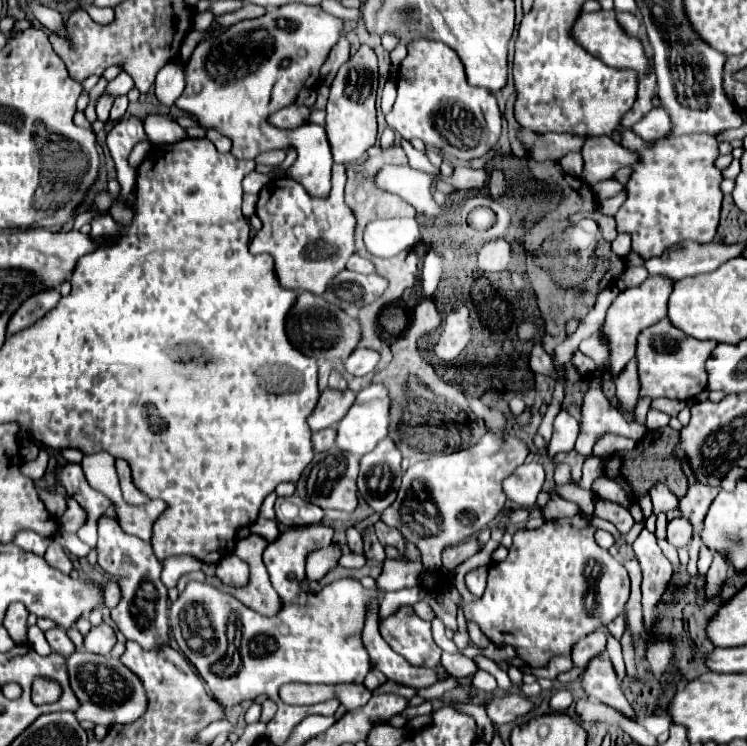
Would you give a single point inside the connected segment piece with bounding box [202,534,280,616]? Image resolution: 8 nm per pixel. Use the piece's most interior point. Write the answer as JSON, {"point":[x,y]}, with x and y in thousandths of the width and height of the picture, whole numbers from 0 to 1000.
{"point":[345,796]}

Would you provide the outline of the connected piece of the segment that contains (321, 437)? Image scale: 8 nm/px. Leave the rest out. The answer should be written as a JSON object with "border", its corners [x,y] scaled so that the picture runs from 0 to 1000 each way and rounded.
{"border":[[[436,574],[436,576],[428,576],[428,579],[420,579],[418,582],[418,598],[420,598],[420,606],[428,606],[428,603],[439,603],[444,595],[447,595],[447,574]]]}

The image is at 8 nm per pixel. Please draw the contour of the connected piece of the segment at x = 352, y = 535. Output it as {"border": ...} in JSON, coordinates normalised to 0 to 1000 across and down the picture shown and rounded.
{"border":[[[474,706],[465,709],[465,727],[471,740],[487,744],[483,716]]]}

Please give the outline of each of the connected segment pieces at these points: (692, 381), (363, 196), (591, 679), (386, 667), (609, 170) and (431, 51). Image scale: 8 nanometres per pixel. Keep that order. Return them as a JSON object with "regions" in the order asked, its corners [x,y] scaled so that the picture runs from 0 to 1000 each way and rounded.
{"regions":[[[[889,426],[881,434],[859,442],[851,461],[851,493],[857,512],[857,534],[897,534],[897,536],[926,536],[945,520],[942,485],[956,469],[956,456],[932,456],[913,442],[897,437]]],[[[517,204],[511,209],[503,212],[493,212],[482,220],[466,220],[463,223],[463,233],[466,233],[466,244],[463,244],[463,273],[474,282],[474,292],[477,292],[477,311],[479,319],[485,319],[485,308],[493,298],[498,298],[501,292],[533,292],[533,290],[557,290],[557,282],[541,271],[538,265],[533,265],[530,260],[522,257],[511,257],[501,249],[498,239],[503,233],[503,228],[517,220]]],[[[809,874],[784,890],[779,903],[779,922],[787,933],[798,936],[801,941],[825,949],[838,962],[849,962],[849,952],[833,930],[822,893]]],[[[506,802],[490,804],[490,831],[485,845],[485,861],[495,877],[501,895],[506,895],[519,912],[530,912],[535,917],[546,917],[554,922],[568,922],[584,914],[584,898],[578,895],[554,895],[546,893],[544,885],[530,877],[506,847]]],[[[814,182],[784,185],[779,209],[782,209],[779,241],[787,247],[806,244],[817,239],[827,225],[846,223],[854,217],[854,209],[846,201],[822,193],[819,185]]],[[[557,54],[546,75],[538,80],[533,94],[533,131],[517,164],[541,185],[562,185],[570,198],[605,201],[610,212],[643,212],[659,201],[669,185],[672,150],[664,131],[645,118],[635,118],[624,110],[621,88],[613,72],[578,54]]]]}

